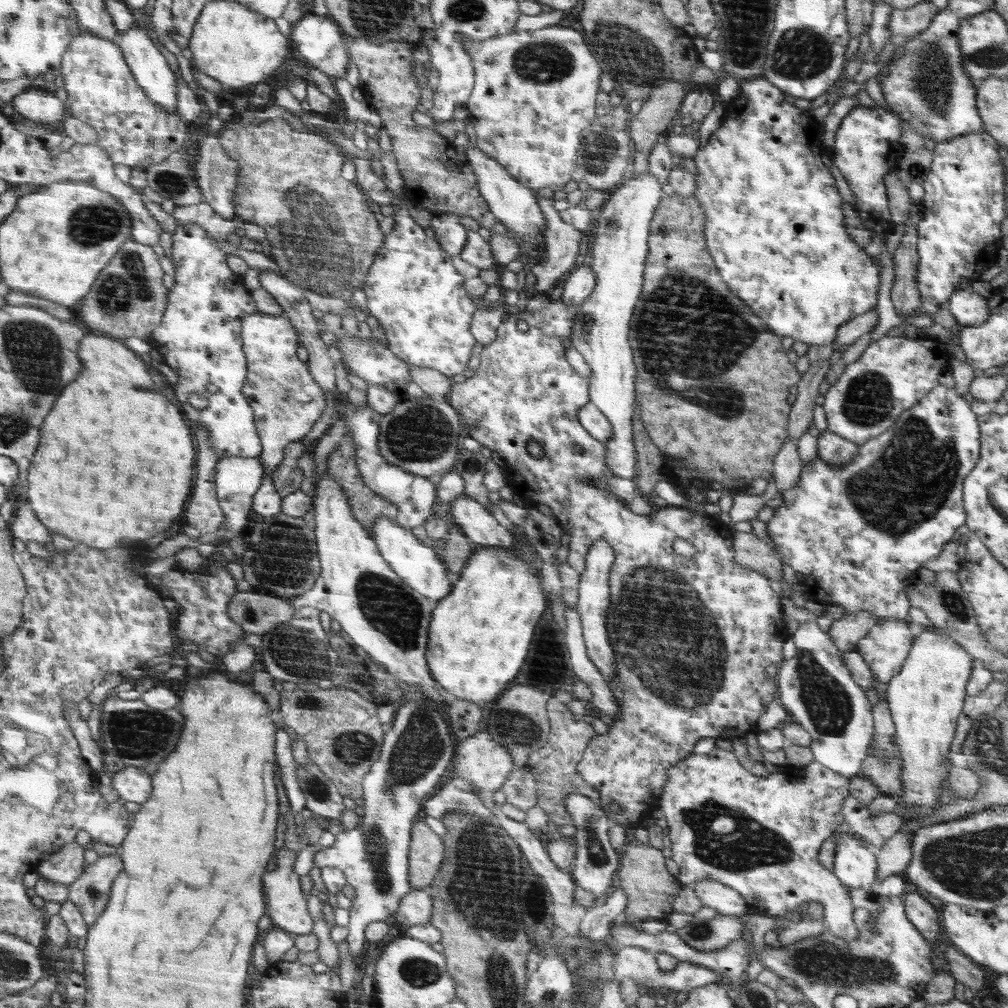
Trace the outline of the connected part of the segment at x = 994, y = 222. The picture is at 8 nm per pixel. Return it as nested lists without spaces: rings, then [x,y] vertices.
[[[986,130],[975,134],[962,134],[937,144],[933,151],[931,173],[920,182],[924,188],[924,198],[920,203],[922,220],[917,225],[919,274],[917,287],[921,292],[923,314],[934,318],[942,304],[946,308],[952,292],[970,288],[974,280],[979,280],[988,266],[997,264],[998,250],[1002,248],[1000,224],[1007,215],[1006,168],[1000,155],[999,142]]]

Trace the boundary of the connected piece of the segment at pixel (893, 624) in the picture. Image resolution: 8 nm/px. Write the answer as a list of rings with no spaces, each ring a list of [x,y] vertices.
[[[882,619],[868,631],[868,634],[862,640],[855,644],[855,650],[866,661],[874,677],[878,678],[880,682],[888,683],[899,675],[900,670],[902,670],[903,665],[906,663],[913,646],[914,633],[915,626],[907,621]]]

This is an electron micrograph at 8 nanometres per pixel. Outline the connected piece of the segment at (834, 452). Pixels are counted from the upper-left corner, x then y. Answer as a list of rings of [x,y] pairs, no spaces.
[[[828,430],[817,437],[818,458],[832,466],[844,466],[860,456],[860,446]]]

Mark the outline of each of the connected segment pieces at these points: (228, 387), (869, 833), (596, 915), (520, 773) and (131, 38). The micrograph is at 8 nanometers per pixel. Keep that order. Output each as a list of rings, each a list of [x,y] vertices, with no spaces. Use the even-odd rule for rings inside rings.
[[[179,224],[176,229],[176,232],[173,234],[173,247],[172,256],[173,256],[173,266],[175,267],[175,279],[176,284],[169,289],[169,301],[167,314],[164,317],[163,323],[155,330],[154,334],[148,337],[148,342],[152,346],[154,354],[156,357],[159,357],[162,361],[166,362],[170,367],[172,367],[177,374],[179,375],[179,383],[177,386],[174,386],[175,393],[179,398],[179,401],[182,400],[182,405],[186,408],[190,420],[194,422],[194,427],[206,427],[211,433],[211,444],[216,453],[220,455],[220,460],[224,457],[247,457],[247,458],[257,458],[262,453],[261,440],[259,437],[258,429],[254,424],[254,414],[246,397],[242,395],[242,388],[246,384],[246,375],[247,375],[247,360],[245,354],[242,351],[242,342],[241,342],[241,322],[243,318],[250,316],[256,312],[259,312],[258,306],[255,304],[254,296],[252,296],[252,291],[244,284],[242,276],[238,274],[232,267],[229,262],[229,254],[224,250],[224,247],[208,232],[208,229],[197,224]],[[194,392],[200,392],[204,394],[208,400],[210,400],[210,408],[202,410],[202,408],[196,408],[192,405],[190,401],[190,394]]]
[[[851,795],[845,798],[842,810],[843,818],[845,821],[845,827],[858,838],[870,842],[873,850],[878,850],[887,839],[880,835],[874,827],[873,817],[870,811],[864,804],[862,804],[857,798]]]
[[[616,888],[600,908],[588,908],[579,924],[578,936],[586,937],[592,943],[608,941],[609,928],[621,918],[624,909],[626,909],[626,892],[622,888]]]
[[[528,769],[512,770],[507,782],[501,787],[507,802],[527,811],[537,805],[537,788],[535,778]]]
[[[139,24],[134,25],[127,33],[122,34],[118,42],[120,47],[124,49],[128,64],[135,73],[135,77],[139,83],[147,90],[147,93],[155,100],[161,107],[164,107],[171,113],[179,114],[179,85],[177,74],[170,68],[168,58],[160,52],[160,48],[156,42],[150,38],[147,32],[142,31]]]

